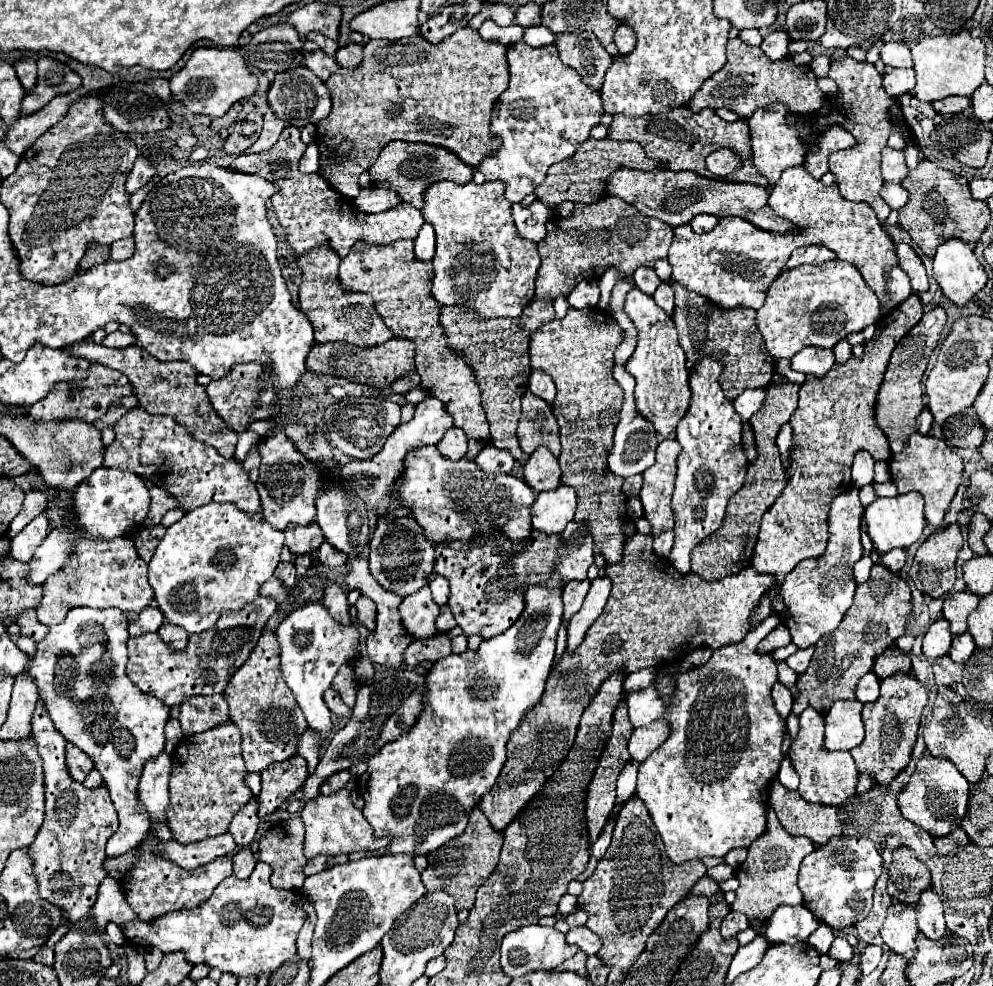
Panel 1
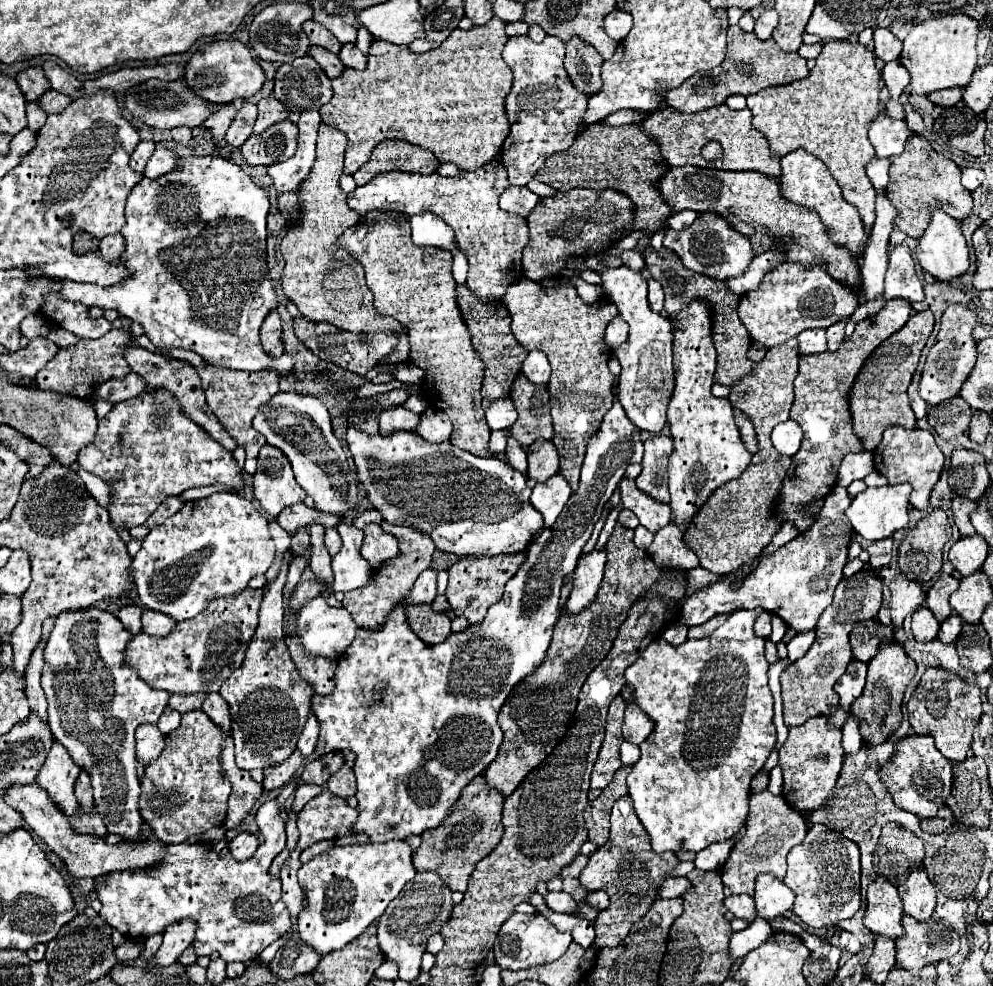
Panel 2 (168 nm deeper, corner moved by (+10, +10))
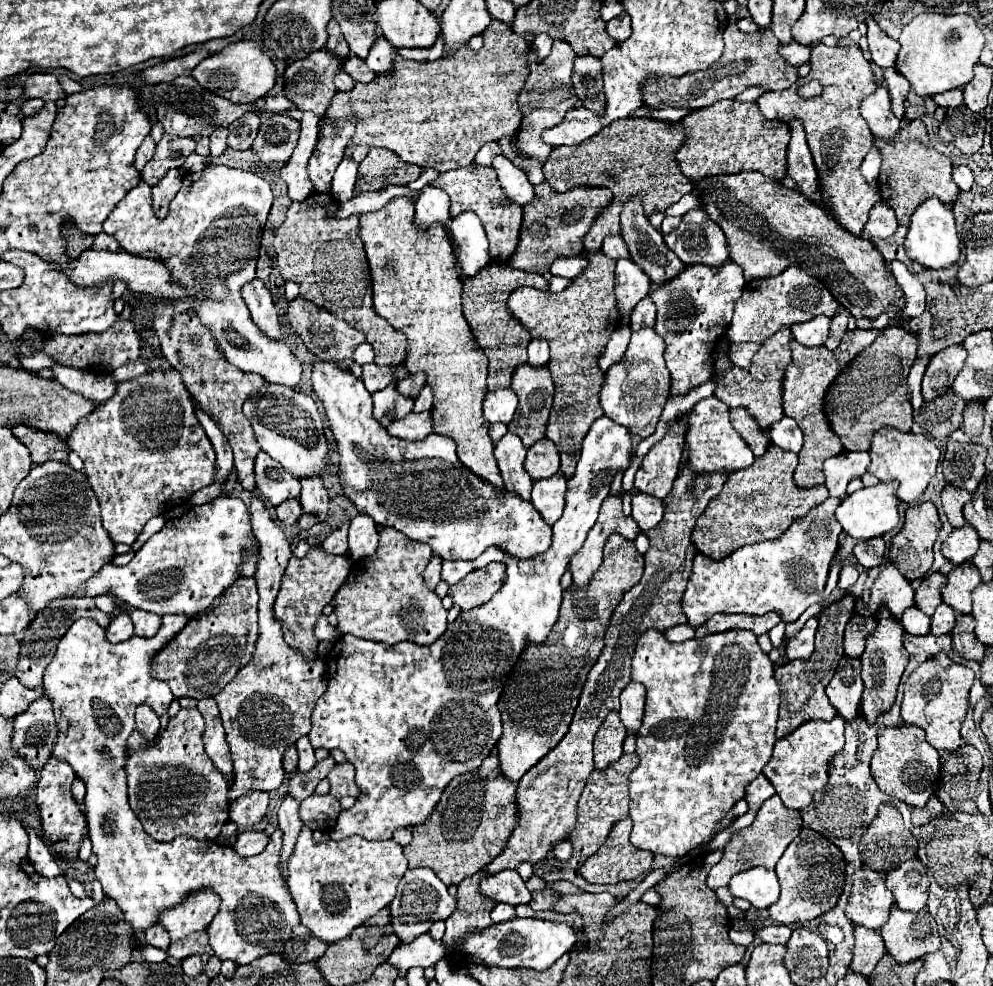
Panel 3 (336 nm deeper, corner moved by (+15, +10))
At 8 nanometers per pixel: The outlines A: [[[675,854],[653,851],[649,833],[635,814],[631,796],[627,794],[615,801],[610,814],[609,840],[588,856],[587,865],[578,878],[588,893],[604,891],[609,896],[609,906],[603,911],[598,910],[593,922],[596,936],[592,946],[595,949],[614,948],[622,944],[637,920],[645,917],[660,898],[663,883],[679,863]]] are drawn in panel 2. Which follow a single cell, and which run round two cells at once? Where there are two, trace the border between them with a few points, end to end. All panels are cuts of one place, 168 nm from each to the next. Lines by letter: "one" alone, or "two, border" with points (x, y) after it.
A: one

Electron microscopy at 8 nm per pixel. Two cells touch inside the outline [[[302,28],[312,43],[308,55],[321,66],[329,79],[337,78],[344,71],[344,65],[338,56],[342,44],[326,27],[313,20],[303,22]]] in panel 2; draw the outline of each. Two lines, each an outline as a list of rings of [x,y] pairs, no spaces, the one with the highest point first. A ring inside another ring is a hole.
[[[308,20],[308,22],[302,23],[302,28],[312,45],[325,47],[331,53],[339,54],[342,44],[334,35],[330,34],[326,27],[313,20]]]
[[[311,44],[308,55],[311,55],[310,57],[321,66],[329,79],[337,78],[344,71],[344,65],[341,63],[338,54],[331,53],[325,47]]]

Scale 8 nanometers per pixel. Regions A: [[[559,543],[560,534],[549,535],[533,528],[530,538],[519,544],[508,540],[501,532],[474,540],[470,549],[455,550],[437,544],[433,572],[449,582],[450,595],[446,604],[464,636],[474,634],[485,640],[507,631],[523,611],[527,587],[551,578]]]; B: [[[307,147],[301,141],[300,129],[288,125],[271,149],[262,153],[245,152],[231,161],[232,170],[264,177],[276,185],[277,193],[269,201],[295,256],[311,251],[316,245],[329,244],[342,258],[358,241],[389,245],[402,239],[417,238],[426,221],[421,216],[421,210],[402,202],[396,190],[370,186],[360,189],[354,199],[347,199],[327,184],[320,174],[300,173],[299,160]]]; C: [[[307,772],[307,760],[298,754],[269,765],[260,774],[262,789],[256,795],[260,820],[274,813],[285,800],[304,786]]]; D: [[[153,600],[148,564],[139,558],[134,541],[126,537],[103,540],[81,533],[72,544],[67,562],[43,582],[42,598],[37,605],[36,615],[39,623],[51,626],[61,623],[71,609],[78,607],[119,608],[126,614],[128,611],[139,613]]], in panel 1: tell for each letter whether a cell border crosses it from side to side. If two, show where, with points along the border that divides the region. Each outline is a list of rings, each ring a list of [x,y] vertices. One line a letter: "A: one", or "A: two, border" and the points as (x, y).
A: one
B: two, border (352, 199), (352, 203), (361, 212), (368, 214), (393, 208), (402, 202)
C: one
D: one

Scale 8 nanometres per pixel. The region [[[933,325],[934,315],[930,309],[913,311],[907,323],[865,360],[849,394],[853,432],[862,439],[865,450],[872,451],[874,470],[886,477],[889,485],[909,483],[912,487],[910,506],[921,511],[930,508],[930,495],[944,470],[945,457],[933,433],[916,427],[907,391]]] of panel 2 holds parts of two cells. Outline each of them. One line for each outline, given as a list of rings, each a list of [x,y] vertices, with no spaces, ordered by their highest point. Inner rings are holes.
[[[930,309],[913,311],[899,331],[890,335],[872,351],[855,378],[849,394],[849,408],[853,419],[853,432],[858,439],[862,439],[865,450],[873,452],[879,446],[885,428],[893,425],[909,430],[915,428],[916,417],[911,410],[907,391],[916,373],[921,350],[934,329],[933,325],[934,315]]]
[[[893,425],[885,428],[879,446],[872,452],[874,470],[886,477],[889,485],[909,483],[912,487],[910,506],[921,511],[930,508],[930,495],[944,470],[945,457],[935,441],[930,430],[923,431],[916,426],[909,430]]]

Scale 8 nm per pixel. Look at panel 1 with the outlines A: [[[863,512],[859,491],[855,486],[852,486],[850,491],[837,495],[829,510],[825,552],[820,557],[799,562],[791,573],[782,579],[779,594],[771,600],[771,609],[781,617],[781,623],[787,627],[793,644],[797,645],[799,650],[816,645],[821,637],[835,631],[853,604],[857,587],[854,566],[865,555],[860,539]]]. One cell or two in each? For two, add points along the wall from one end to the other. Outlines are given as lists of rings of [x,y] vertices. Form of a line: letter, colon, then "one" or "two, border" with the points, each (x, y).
A: one

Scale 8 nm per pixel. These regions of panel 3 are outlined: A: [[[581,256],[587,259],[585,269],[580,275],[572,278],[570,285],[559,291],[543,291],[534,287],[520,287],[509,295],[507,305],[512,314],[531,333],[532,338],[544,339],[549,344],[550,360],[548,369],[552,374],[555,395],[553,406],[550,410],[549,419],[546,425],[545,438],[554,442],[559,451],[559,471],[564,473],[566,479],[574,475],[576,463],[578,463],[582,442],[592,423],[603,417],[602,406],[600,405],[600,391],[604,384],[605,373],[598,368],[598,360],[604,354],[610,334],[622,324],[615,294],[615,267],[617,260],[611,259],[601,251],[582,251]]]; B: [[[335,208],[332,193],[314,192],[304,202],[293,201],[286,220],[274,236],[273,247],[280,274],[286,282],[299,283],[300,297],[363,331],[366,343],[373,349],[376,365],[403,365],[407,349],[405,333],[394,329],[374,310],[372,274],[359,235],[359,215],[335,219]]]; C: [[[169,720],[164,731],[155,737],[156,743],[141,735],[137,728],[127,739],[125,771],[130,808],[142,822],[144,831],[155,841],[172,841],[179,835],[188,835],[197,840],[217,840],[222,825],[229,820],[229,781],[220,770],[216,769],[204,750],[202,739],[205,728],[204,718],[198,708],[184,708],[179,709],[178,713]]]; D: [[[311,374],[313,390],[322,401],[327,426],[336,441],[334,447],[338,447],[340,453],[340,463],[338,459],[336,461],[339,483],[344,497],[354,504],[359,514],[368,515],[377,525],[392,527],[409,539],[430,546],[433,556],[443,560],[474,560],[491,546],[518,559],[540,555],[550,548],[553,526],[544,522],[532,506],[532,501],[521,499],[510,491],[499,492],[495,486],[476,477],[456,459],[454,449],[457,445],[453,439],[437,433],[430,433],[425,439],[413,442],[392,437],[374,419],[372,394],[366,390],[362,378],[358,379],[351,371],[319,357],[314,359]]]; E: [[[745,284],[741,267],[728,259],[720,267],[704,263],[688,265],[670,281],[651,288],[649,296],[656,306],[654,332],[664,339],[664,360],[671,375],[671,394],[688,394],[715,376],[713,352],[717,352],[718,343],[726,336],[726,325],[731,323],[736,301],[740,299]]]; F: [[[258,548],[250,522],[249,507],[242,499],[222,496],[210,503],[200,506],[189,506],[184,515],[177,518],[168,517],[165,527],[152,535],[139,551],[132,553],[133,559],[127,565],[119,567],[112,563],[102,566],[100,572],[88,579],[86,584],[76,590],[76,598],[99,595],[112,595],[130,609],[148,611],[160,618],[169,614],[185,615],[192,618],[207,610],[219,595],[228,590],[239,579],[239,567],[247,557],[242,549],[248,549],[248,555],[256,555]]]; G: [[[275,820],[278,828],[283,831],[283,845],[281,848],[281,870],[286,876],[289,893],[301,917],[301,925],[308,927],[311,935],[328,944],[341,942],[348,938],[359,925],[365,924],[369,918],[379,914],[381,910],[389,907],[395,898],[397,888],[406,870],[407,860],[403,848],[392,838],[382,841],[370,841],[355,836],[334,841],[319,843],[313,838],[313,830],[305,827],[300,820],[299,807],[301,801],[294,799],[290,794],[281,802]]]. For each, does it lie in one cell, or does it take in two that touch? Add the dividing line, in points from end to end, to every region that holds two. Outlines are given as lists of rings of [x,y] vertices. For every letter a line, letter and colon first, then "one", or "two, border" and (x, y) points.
A: one
B: one
C: one
D: one
E: one
F: one
G: two, border (303, 825), (297, 835), (293, 850), (287, 859), (286, 876)

